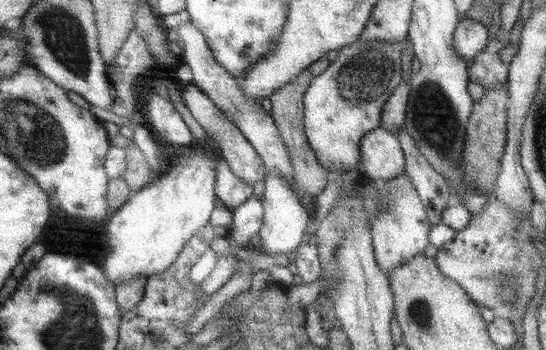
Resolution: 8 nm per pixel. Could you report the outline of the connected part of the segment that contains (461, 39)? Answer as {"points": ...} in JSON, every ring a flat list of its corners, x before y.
{"points":[[461,19,460,24,455,28,453,49,467,63,468,60,485,50,489,40,487,26,472,19]]}

